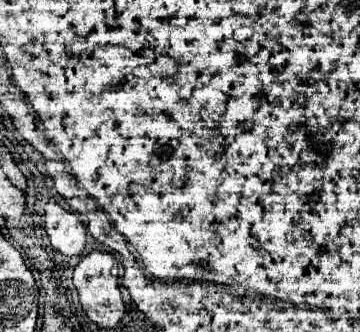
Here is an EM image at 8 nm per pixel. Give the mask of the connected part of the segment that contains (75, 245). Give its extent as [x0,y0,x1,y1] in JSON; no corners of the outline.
[46,203,86,255]

